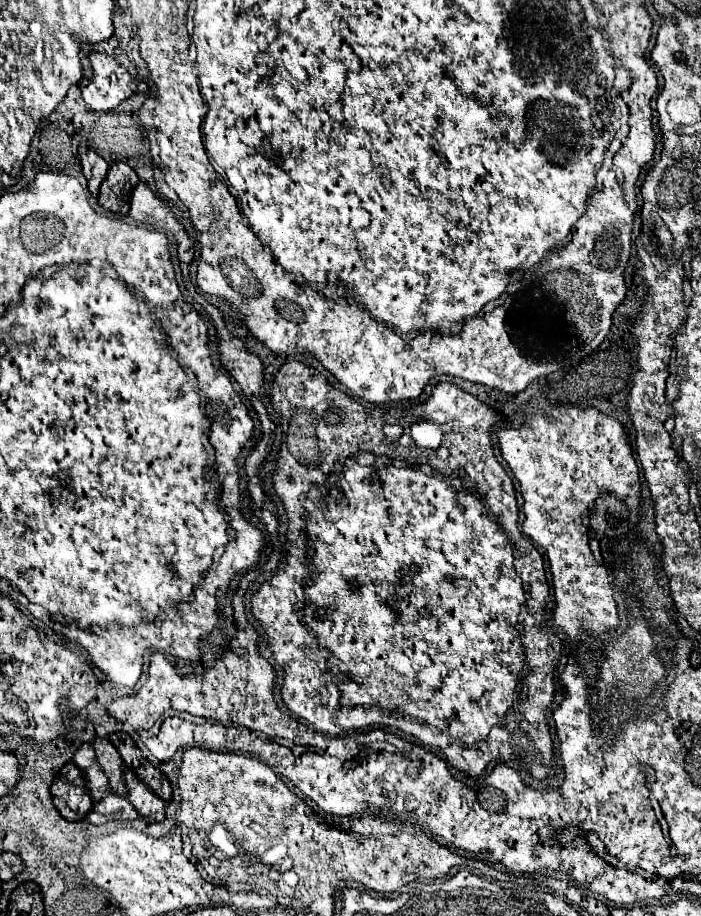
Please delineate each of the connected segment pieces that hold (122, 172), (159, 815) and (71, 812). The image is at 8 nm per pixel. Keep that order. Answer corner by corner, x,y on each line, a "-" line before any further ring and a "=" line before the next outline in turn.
116,162
114,166
110,166
110,172
108,172
106,180
102,182
102,188
98,194
98,204
110,212
126,214
128,204
124,200
124,194
130,192
136,184
138,184
136,172
128,164
=
124,768
124,782
128,788
128,800
140,812
140,816
148,822
162,822
166,810
164,800
148,790
148,786
144,786
144,782
140,782
140,778
136,778
136,774
132,774
128,768
=
68,762
60,768
50,792
54,798
54,806
66,820
84,820
94,808
84,774
78,766
74,766
74,762

